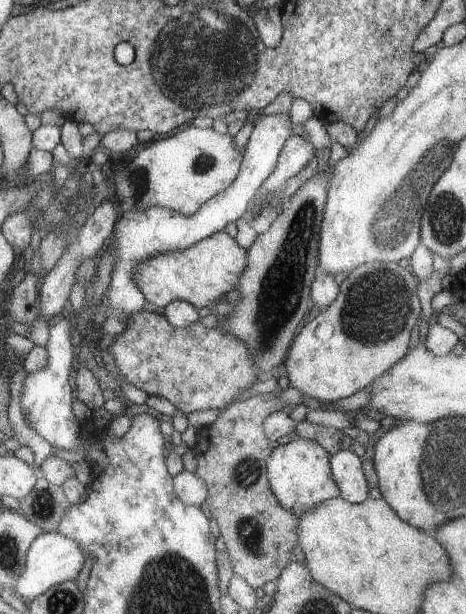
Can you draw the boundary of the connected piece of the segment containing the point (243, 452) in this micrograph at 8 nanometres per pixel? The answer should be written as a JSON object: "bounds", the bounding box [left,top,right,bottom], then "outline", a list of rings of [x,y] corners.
{"bounds":[191,386,321,589],"outline":[[[288,386],[279,394],[256,393],[245,400],[233,402],[210,425],[198,429],[196,445],[191,449],[197,460],[194,475],[206,482],[204,503],[211,518],[217,523],[219,539],[227,551],[232,572],[254,589],[267,581],[275,582],[289,564],[305,564],[297,534],[298,518],[282,506],[280,501],[275,500],[276,496],[268,483],[267,460],[273,449],[269,448],[270,440],[264,435],[262,425],[267,416],[281,411],[289,403],[301,403],[313,410],[321,408],[321,402],[302,395],[295,387]]]}

